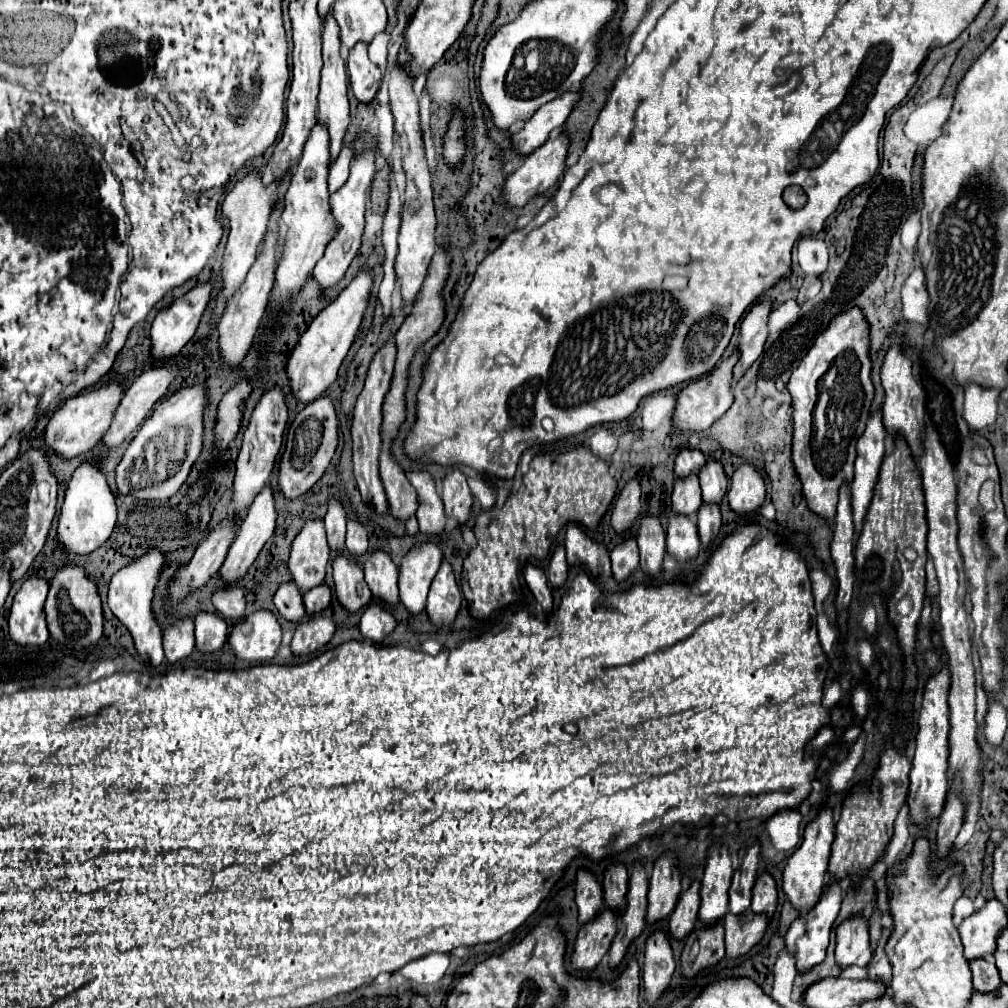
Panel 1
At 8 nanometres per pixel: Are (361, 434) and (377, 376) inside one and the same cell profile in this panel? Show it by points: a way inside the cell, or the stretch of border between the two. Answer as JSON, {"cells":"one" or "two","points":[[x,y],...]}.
{"cells":"one","points":[[361,408]]}

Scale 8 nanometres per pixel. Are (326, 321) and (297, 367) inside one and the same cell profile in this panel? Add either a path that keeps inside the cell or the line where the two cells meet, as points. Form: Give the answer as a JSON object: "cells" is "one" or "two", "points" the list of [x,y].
{"cells":"one","points":[[313,342]]}

